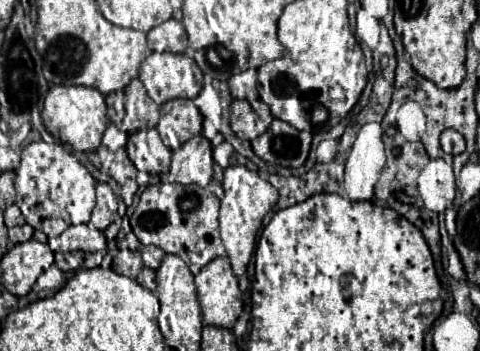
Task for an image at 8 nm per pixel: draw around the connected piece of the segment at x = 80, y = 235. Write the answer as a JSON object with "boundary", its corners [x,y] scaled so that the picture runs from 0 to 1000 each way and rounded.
{"boundary":[[[181,638],[165,644],[144,644],[127,672],[102,678],[102,707],[110,718],[152,718],[152,712],[173,712],[173,718],[202,718],[219,707],[219,672],[210,655],[198,655]]]}

